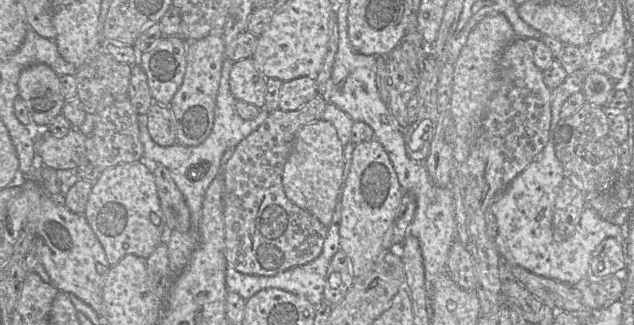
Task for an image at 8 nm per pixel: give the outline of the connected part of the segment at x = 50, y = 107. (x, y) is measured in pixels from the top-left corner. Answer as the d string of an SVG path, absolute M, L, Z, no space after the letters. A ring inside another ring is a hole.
M44 63L30 65L21 72L18 92L30 113L33 128L47 128L62 113L65 99L59 76Z

